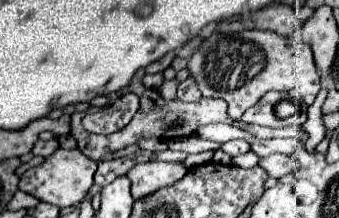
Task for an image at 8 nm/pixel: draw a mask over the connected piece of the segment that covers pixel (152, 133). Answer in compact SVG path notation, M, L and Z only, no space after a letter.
M139 69L127 87L131 87L131 93L139 95L141 99L141 105L139 105L139 111L133 115L131 123L127 127L123 127L121 131L117 133L111 133L111 135L95 135L95 133L89 133L83 129L81 125L81 117L83 113L73 113L73 121L71 121L71 135L75 137L77 141L77 147L83 151L83 155L91 157L93 161L101 159L103 155L107 153L113 153L113 151L119 151L127 145L133 145L137 143L139 139L151 139L151 137L157 137L157 139L173 139L173 137L191 137L199 127L203 125L209 125L209 123L233 123L229 117L227 117L227 103L223 99L201 99L199 103L183 103L183 101L159 101L159 93L157 89L147 89L141 79L143 79L145 71Z

